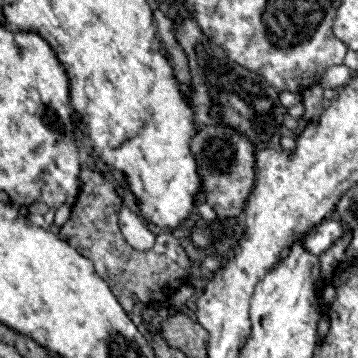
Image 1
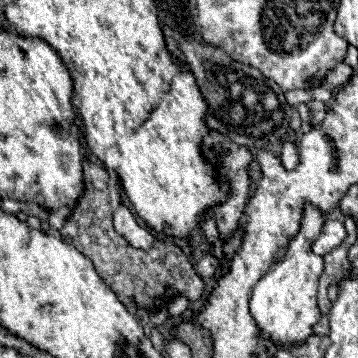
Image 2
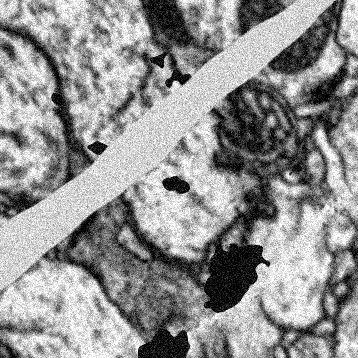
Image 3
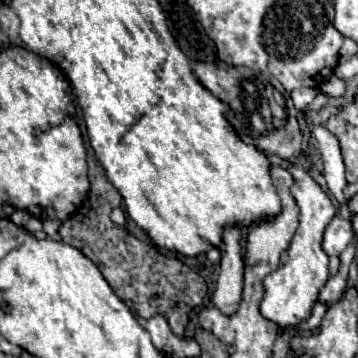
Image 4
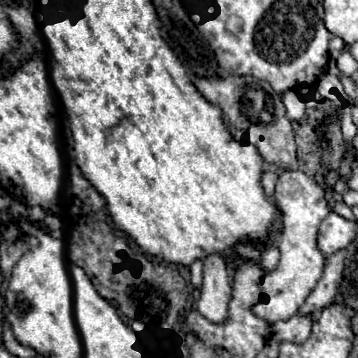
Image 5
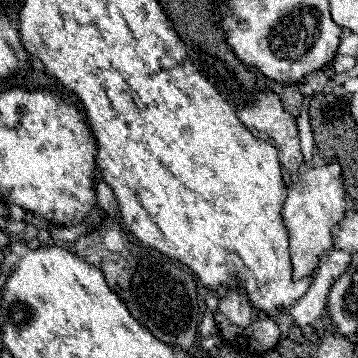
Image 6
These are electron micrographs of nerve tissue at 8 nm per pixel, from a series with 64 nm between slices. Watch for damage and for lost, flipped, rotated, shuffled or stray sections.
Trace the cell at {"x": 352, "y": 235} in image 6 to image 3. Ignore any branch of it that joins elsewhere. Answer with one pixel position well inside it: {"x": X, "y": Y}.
{"x": 342, "y": 235}

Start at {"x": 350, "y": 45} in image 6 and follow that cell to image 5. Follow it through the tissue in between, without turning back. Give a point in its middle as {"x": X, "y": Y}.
{"x": 349, "y": 64}

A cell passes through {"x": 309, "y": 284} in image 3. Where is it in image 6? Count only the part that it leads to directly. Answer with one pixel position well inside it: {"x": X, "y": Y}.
{"x": 316, "y": 203}

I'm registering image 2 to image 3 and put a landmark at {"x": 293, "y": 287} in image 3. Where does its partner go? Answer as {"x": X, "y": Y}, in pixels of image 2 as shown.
{"x": 286, "y": 290}

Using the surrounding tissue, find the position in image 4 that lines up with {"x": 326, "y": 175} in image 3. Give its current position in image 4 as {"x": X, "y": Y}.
{"x": 326, "y": 164}

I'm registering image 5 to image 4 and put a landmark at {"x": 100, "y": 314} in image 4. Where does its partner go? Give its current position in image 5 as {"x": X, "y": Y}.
{"x": 86, "y": 316}

